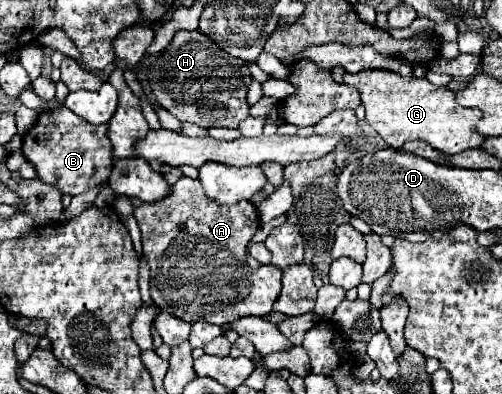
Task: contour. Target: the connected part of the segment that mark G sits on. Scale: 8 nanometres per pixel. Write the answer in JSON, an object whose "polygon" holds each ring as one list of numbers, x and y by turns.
{"polygon":[[365,70,359,74,345,74,343,80,359,90,367,110,367,124,391,148,401,148,407,140,425,140,443,154,459,154,481,148,485,142,485,136,475,128,483,116,481,110,459,106,455,102,455,92,449,88,437,88,427,78,403,78,389,70]]}

